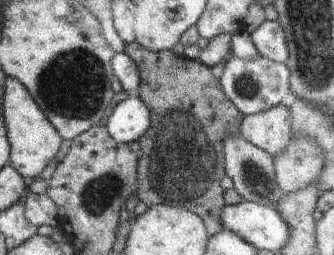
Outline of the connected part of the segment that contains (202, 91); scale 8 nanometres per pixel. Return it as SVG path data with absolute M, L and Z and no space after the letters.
M128 43L124 52L136 63L141 81L138 96L150 110L148 130L141 136L141 155L137 172L137 192L147 206L178 205L192 210L205 224L209 236L223 228L222 212L224 190L218 180L224 177L223 144L227 138L241 136L243 114L226 98L220 81L212 74L211 68L198 60L176 55L172 50L151 51L138 43Z

